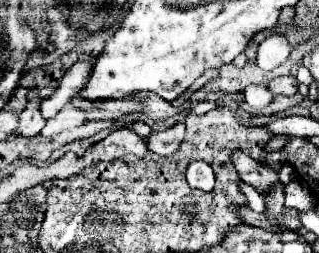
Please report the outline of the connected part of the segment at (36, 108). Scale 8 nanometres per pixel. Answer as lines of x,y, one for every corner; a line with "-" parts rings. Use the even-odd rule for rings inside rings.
38,87
28,89
28,103
26,109
20,113
20,123
18,123
18,135
24,137
34,137
42,131
42,127
46,125
46,119
40,113
40,97
38,97

